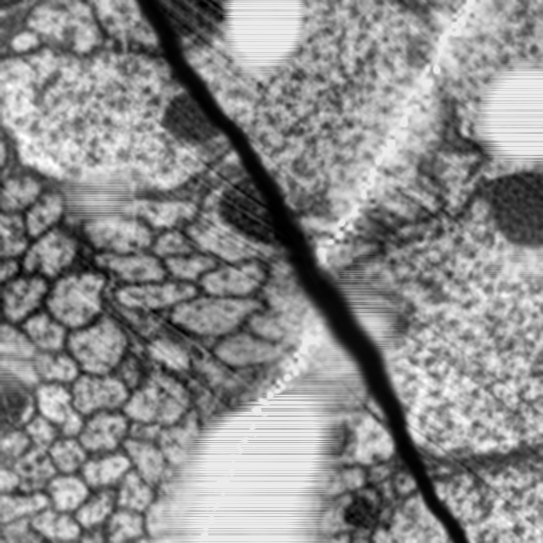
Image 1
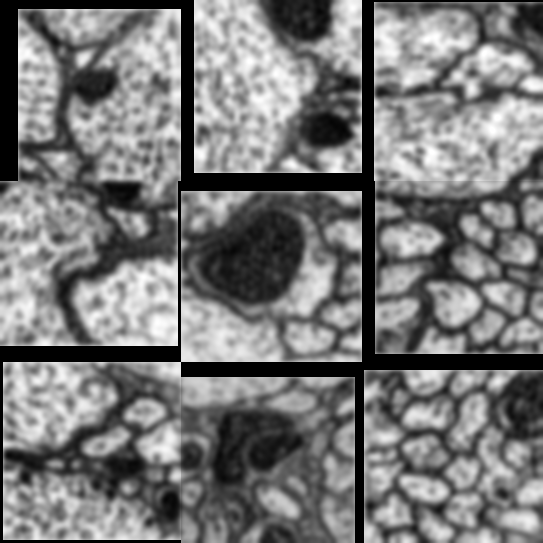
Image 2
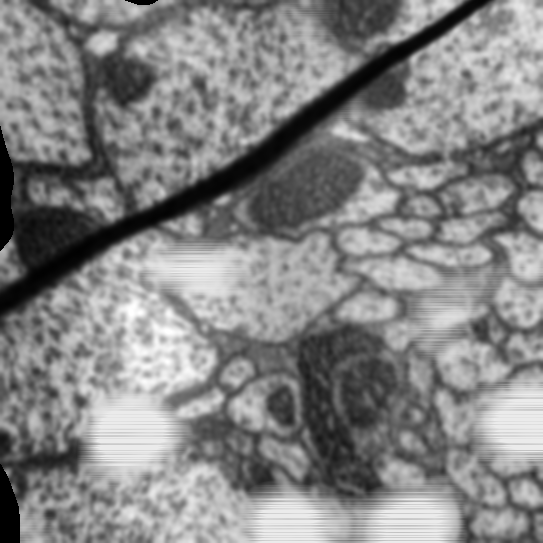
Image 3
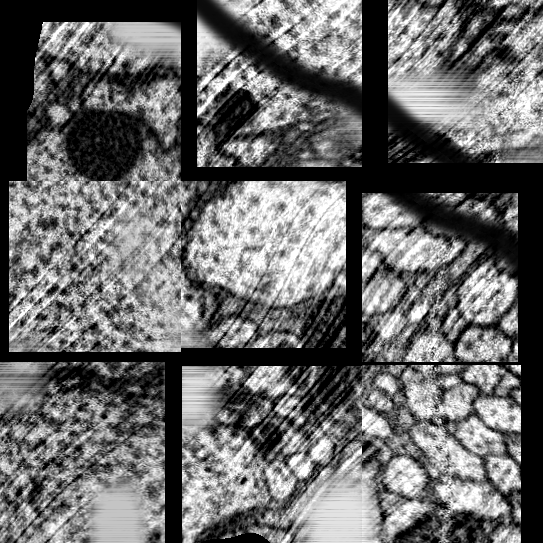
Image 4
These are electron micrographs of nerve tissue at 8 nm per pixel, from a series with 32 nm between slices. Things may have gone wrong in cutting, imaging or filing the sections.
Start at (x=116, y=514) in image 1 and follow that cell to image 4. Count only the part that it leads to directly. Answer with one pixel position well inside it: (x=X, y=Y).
(x=505, y=474)

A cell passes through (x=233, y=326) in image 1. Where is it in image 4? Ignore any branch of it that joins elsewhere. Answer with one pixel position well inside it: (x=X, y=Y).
(x=408, y=250)

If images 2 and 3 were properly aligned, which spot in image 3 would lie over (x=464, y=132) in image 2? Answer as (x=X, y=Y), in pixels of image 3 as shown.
(x=495, y=40)

